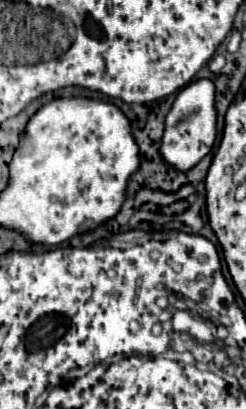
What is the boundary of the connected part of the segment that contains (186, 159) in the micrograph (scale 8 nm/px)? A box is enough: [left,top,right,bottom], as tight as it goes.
[159,79,217,173]

